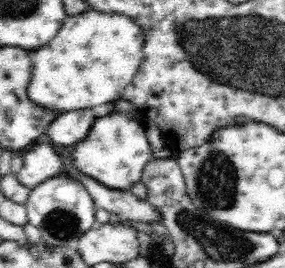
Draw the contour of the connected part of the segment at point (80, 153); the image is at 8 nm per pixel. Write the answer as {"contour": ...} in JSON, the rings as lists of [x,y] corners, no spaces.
{"contour":[[[107,112],[94,119],[87,135],[75,145],[73,171],[83,172],[109,188],[127,190],[140,181],[143,166],[151,159],[154,156],[143,123],[125,112]]]}

